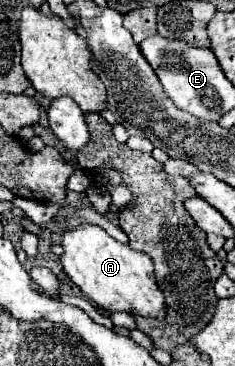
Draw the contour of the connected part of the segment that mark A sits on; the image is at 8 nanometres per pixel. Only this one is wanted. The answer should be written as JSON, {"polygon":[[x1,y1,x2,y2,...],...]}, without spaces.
{"polygon":[[97,225,67,227,61,233,63,255,59,257,63,273,105,311,127,311,145,317,165,315,165,299,153,275,153,261,143,251,133,251,129,245,115,241]]}

